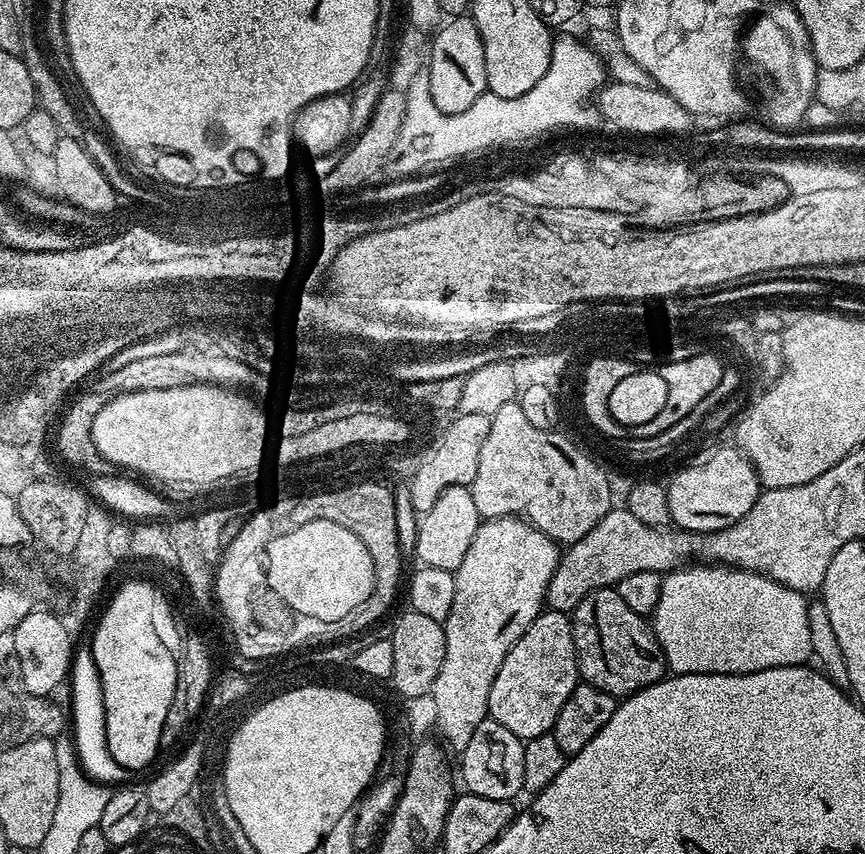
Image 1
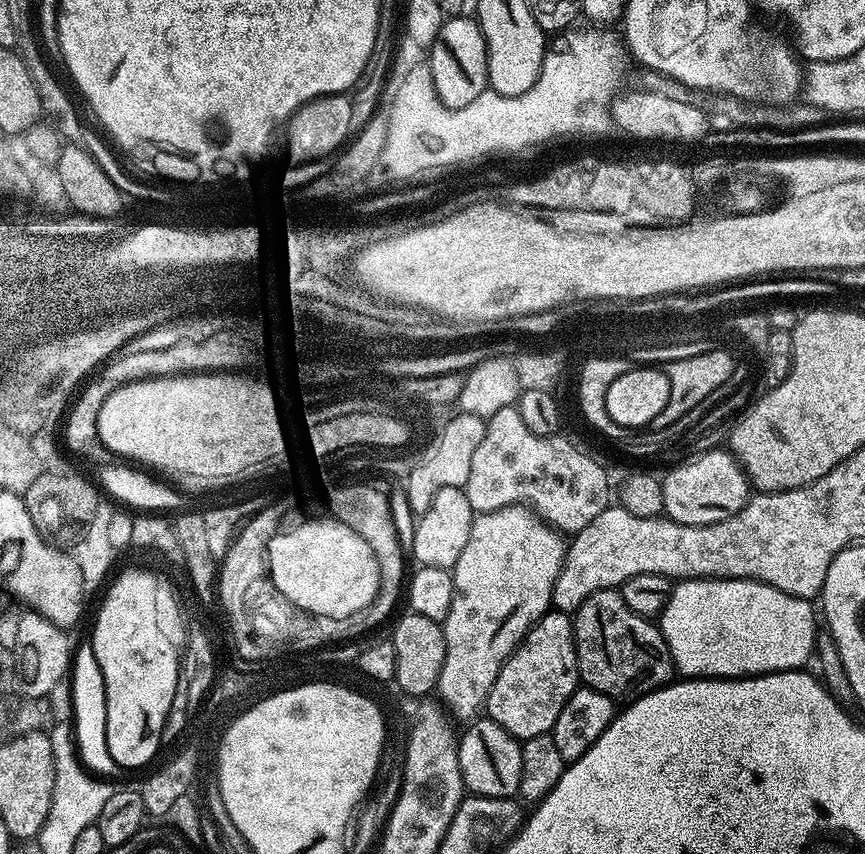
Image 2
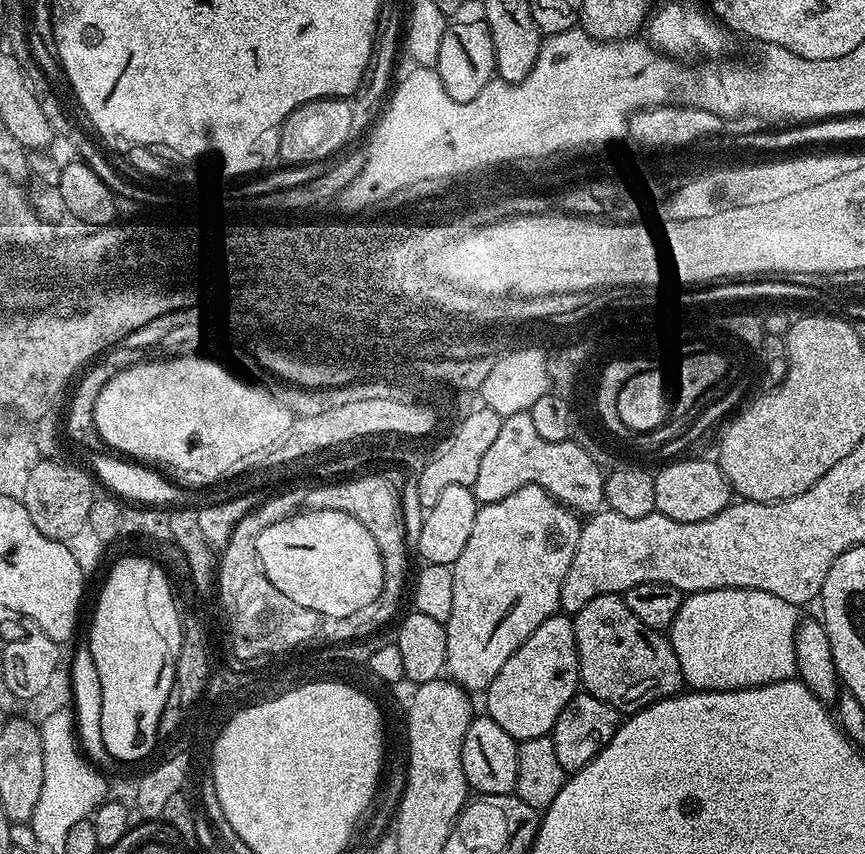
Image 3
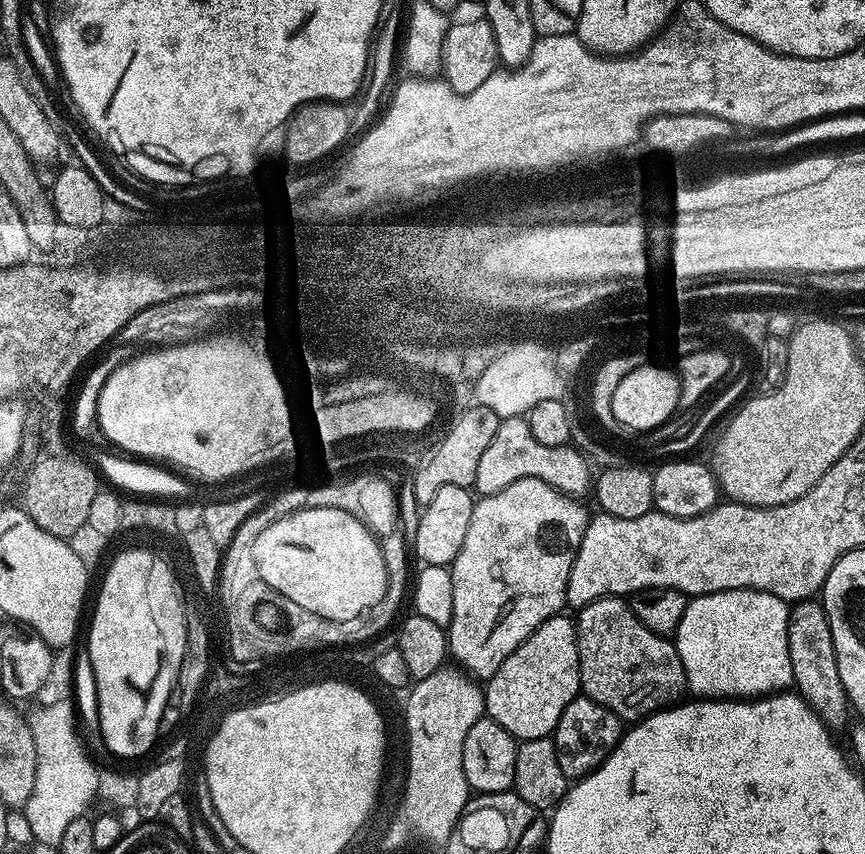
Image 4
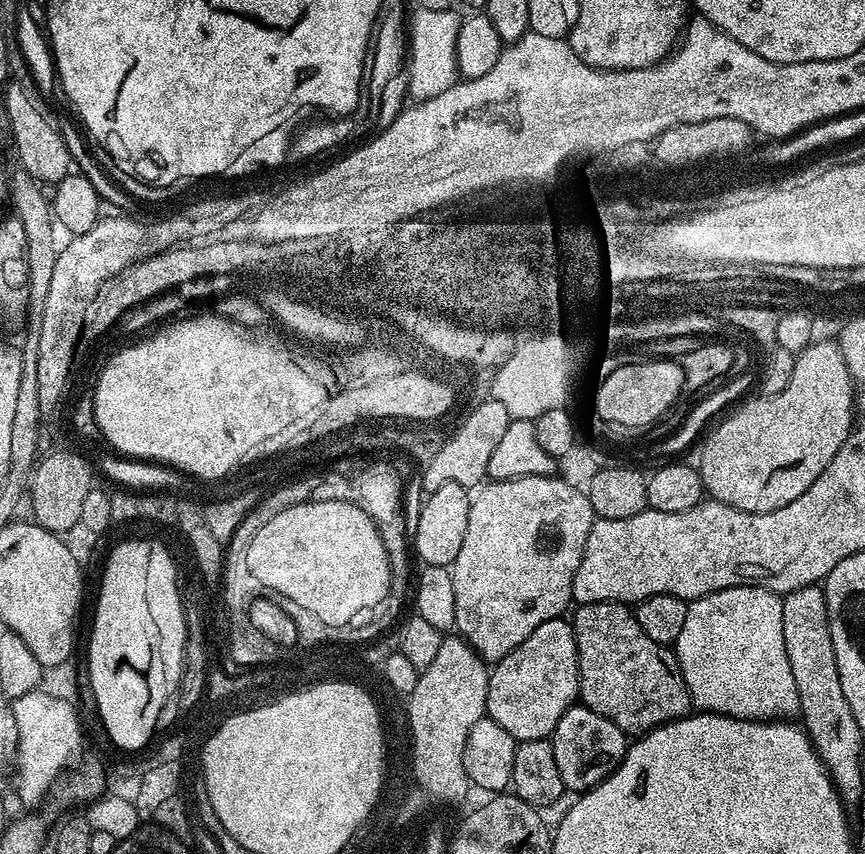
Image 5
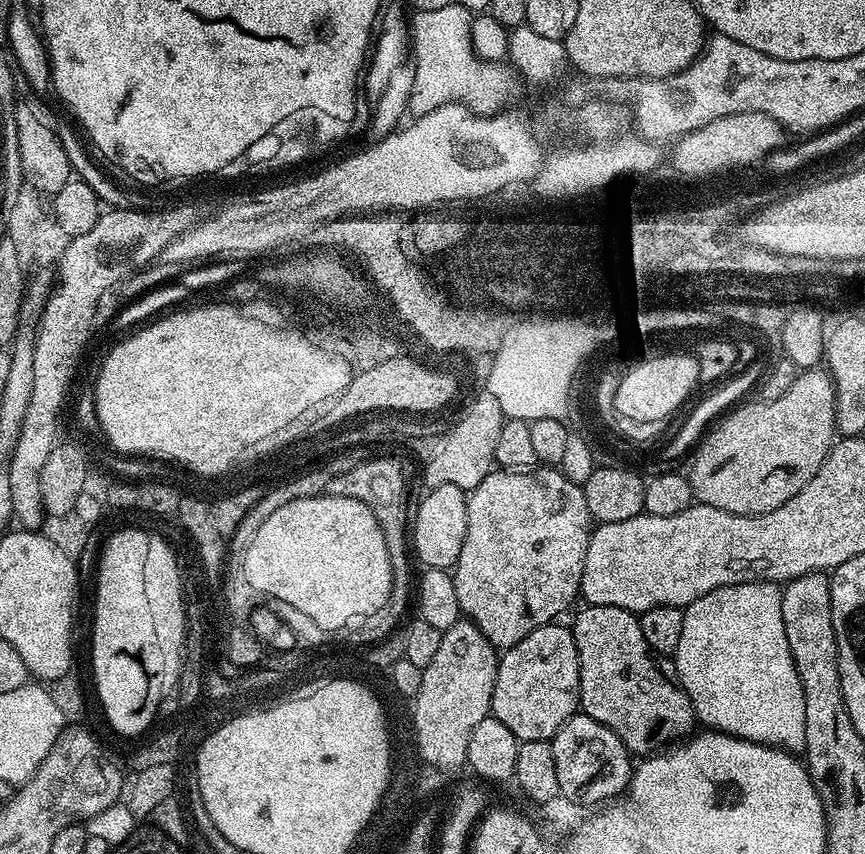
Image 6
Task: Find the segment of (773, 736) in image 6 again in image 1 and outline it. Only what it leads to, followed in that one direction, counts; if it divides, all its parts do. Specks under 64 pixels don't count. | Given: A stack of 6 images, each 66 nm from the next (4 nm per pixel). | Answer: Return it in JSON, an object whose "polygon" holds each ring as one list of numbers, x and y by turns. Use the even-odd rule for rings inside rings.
{"polygon":[[685,566,679,570,673,570,664,576,662,586,662,598,658,602,656,611,651,617,650,624,656,633,656,640,660,649,664,651,664,663,673,673,685,676,686,674,726,674,737,676,747,672,761,672,767,668,781,668,782,666,803,665,804,659,812,656,810,646,810,618,808,606,810,600,807,595,793,588,782,586,769,576,761,576,759,572,746,572,743,568,731,566]]}

